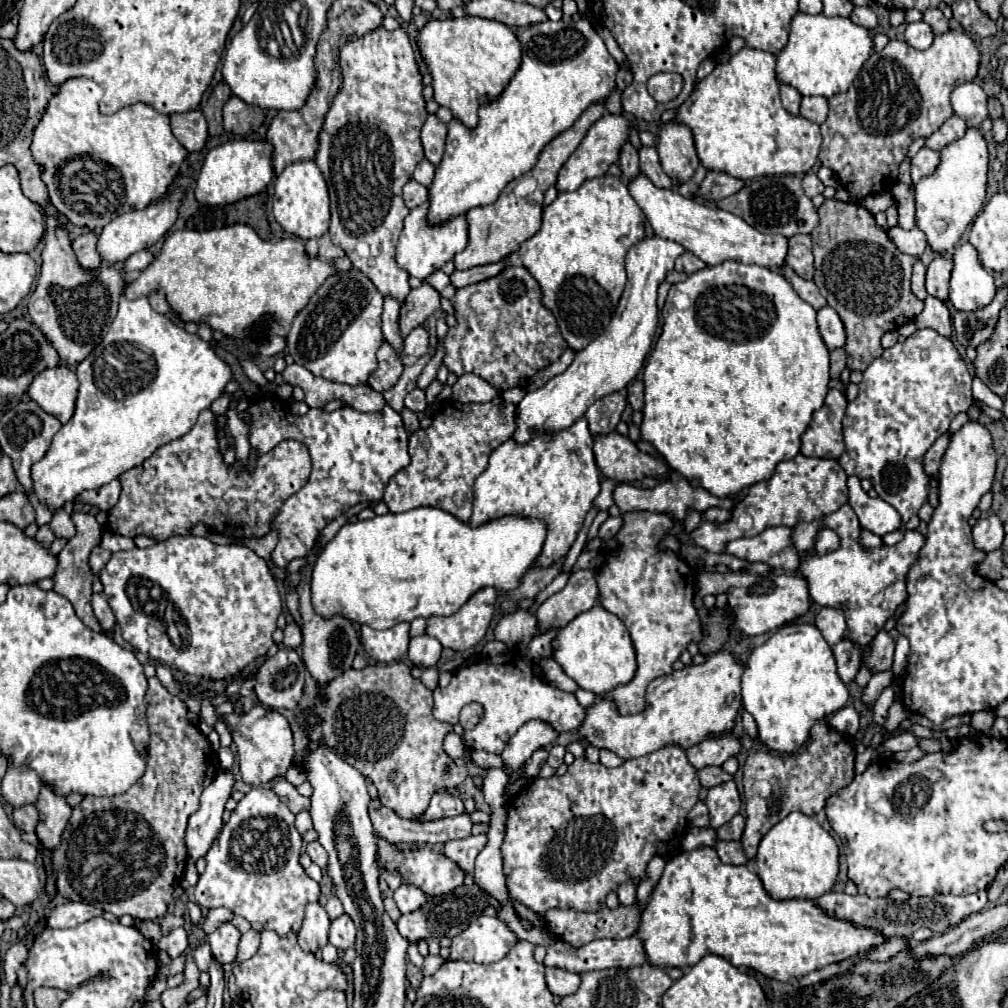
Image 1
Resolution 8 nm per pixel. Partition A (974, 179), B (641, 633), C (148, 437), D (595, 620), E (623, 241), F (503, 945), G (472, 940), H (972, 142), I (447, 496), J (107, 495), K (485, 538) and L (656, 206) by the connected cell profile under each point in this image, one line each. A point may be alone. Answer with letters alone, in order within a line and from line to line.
A H
B
C
D
E
F G
I
J
K
L

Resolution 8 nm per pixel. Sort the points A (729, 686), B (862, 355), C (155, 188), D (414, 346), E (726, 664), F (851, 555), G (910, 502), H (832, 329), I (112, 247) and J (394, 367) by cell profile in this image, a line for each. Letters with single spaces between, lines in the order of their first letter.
A E
B
C
D
F
G
H
I
J

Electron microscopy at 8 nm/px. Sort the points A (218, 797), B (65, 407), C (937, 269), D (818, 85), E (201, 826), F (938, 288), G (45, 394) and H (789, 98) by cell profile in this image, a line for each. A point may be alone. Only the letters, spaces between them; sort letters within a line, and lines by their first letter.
A E
B G
C F
D
H

